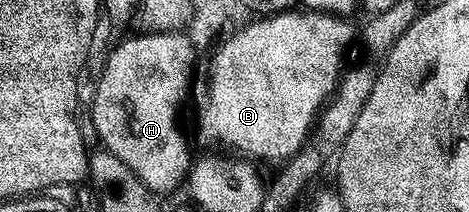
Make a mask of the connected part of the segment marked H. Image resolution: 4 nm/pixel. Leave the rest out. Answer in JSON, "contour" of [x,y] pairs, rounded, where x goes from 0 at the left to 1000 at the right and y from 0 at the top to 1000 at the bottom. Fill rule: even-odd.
{"contour":[[[394,146],[386,151],[303,151],[294,170],[277,170],[271,189],[260,189],[226,264],[226,307],[217,321],[217,344],[209,358],[209,401],[200,415],[200,495],[192,509],[192,566],[200,580],[200,623],[217,656],[215,693],[228,717],[237,717],[256,764],[264,764],[307,858],[307,877],[330,915],[362,906],[380,863],[394,854],[403,792],[409,774],[405,726],[397,708],[397,660],[380,627],[380,505],[388,491],[388,467],[397,453],[397,425],[405,406],[405,316],[414,302],[418,231]]]}

